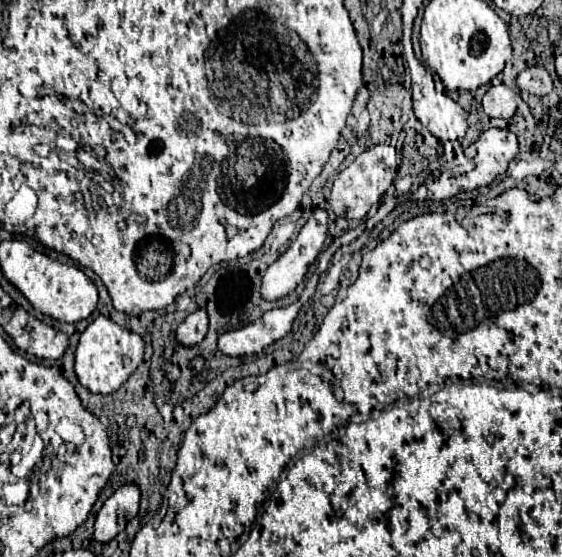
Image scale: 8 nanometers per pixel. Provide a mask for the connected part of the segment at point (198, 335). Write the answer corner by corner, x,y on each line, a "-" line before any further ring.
196,310
194,314
190,314
176,330
176,340
182,346
196,346
204,340
208,332
208,314
204,310

